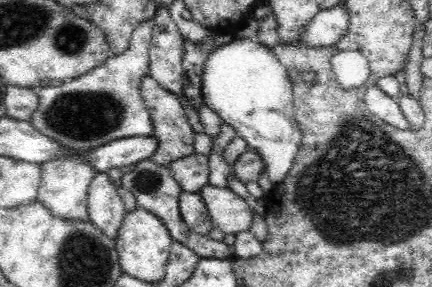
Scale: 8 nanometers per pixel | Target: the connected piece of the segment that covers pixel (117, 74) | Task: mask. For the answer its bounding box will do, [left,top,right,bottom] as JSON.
[31,21,152,154]

